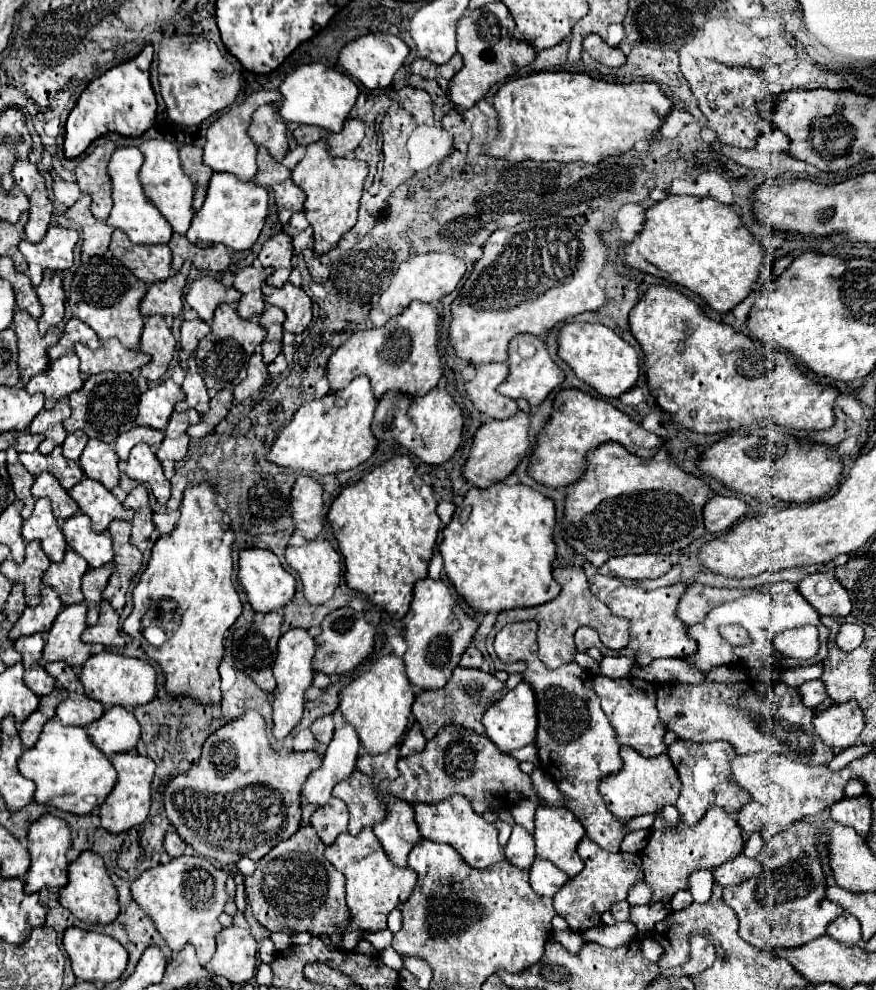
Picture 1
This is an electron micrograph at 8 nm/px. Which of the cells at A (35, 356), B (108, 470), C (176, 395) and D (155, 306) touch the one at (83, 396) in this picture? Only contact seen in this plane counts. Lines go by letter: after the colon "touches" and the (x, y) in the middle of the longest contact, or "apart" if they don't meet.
A: apart
B: touches (101, 440)
C: touches (137, 410)
D: apart

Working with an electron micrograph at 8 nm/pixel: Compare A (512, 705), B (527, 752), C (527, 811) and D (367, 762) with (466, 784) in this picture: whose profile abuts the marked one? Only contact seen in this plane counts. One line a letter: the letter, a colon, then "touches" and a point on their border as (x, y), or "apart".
A: touches (496, 744)
B: touches (514, 758)
C: touches (523, 798)
D: touches (395, 777)

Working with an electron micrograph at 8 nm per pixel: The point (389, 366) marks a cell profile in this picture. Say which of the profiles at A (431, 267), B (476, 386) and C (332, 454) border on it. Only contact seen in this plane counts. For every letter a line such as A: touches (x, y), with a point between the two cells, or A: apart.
A: touches (400, 312)
B: apart
C: touches (358, 376)

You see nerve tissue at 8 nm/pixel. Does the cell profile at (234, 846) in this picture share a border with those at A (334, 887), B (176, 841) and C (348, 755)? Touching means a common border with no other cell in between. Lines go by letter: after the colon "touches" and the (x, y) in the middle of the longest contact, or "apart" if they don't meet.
A: touches (277, 844)
B: touches (182, 838)
C: touches (309, 775)

